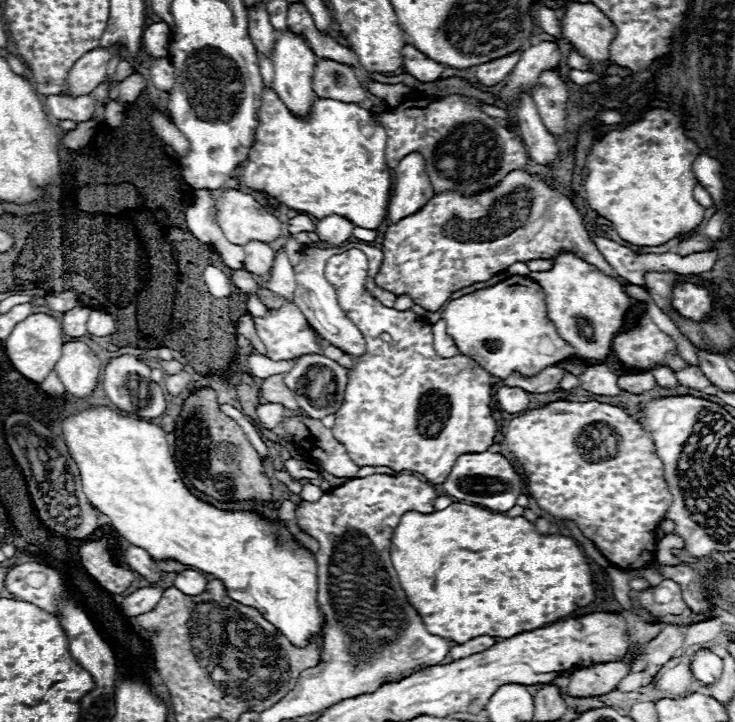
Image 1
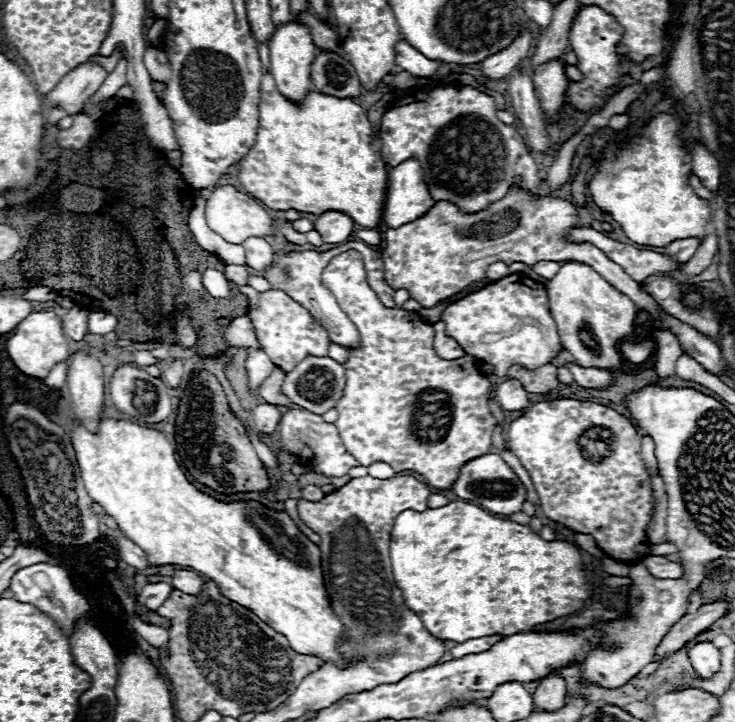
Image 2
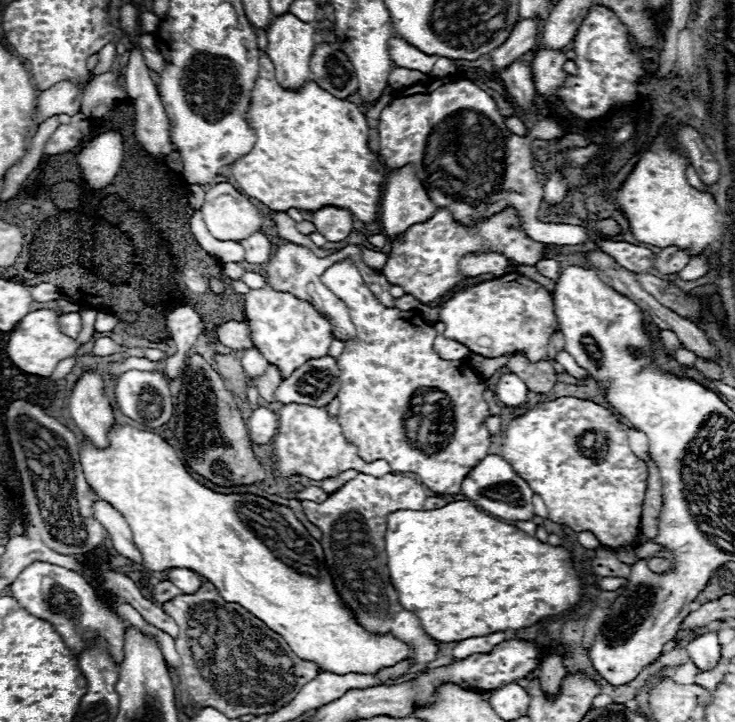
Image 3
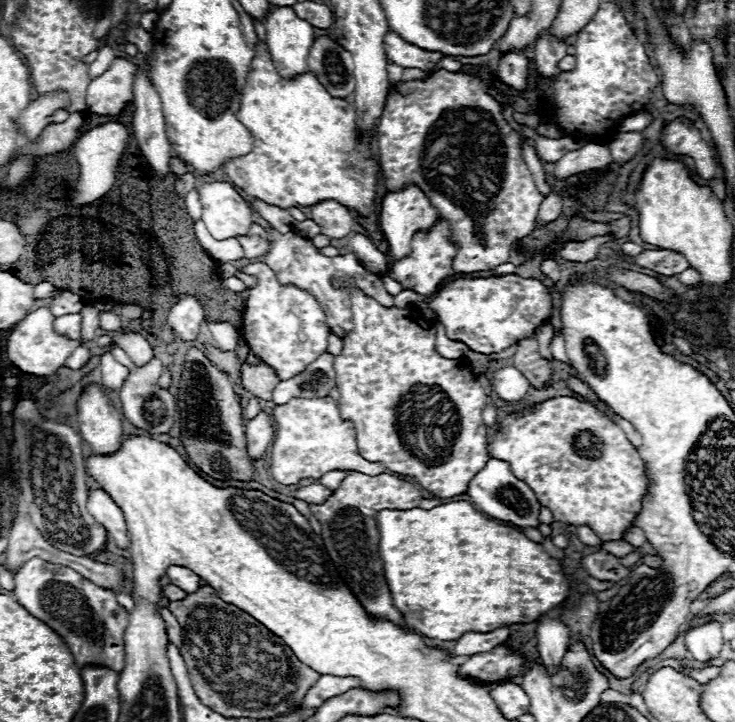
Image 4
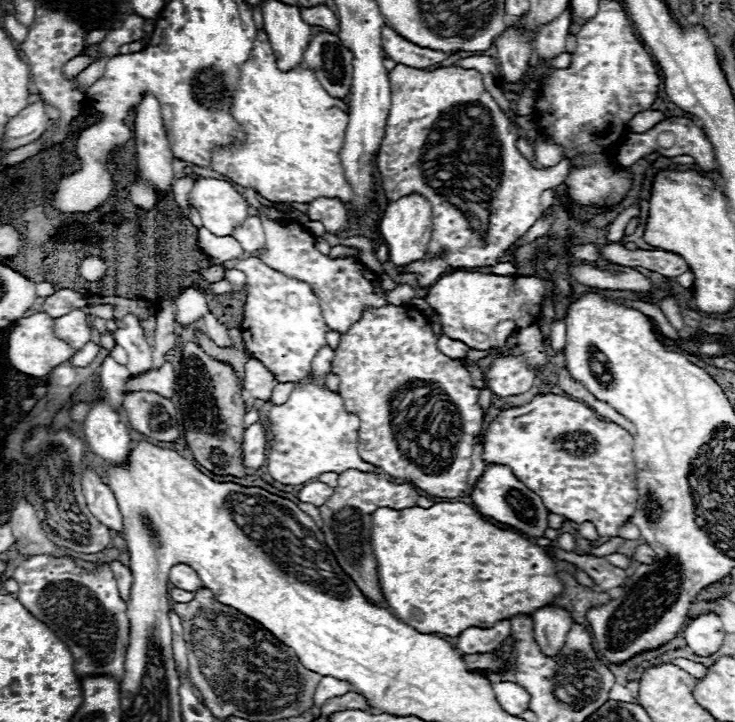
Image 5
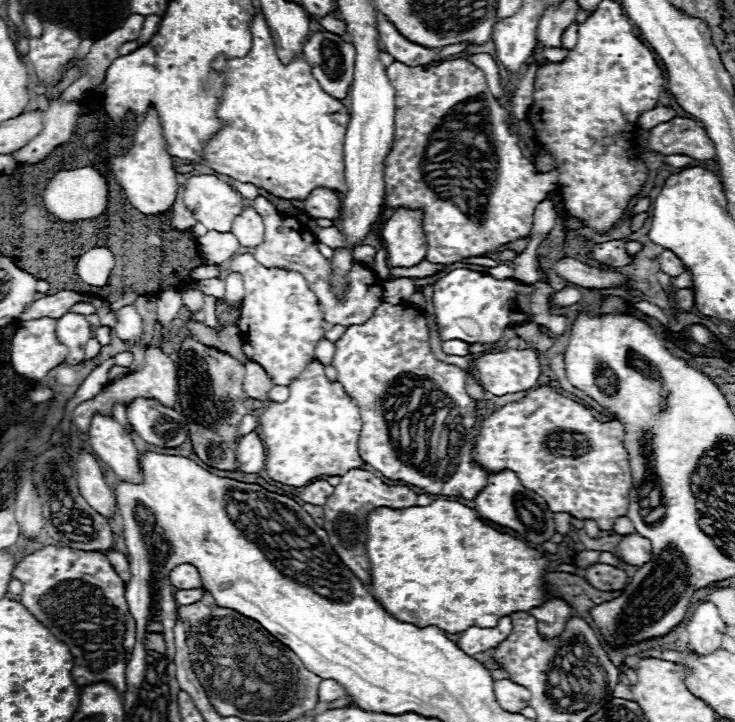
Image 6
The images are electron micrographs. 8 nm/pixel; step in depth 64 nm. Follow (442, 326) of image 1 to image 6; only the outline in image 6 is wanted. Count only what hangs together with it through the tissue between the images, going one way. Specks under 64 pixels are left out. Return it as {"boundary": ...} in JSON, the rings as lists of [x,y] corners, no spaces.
{"boundary":[[[448,340],[448,342],[442,342],[442,350],[448,354],[448,356],[468,356],[470,344],[464,344],[462,340]]]}

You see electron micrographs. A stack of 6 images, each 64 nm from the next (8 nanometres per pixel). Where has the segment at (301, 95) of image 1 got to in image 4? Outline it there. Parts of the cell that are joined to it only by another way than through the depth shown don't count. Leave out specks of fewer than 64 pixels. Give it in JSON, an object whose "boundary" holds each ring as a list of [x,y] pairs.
{"boundary":[[[274,6],[264,18],[264,26],[266,44],[280,76],[292,78],[302,72],[308,72],[306,56],[314,42],[312,24],[298,18],[292,6]]]}

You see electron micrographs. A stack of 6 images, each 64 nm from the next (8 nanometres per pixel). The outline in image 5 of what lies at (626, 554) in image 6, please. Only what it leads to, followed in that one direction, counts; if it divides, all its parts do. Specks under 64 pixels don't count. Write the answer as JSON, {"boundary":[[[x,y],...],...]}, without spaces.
{"boundary":[[[640,542],[632,554],[632,560],[640,562],[640,564],[652,564],[654,562],[654,552],[646,542]]]}

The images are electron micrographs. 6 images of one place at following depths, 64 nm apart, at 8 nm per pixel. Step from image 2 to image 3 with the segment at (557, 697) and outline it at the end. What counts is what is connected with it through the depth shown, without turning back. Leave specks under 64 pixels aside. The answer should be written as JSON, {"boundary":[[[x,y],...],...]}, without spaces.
{"boundary":[[[544,652],[544,660],[536,672],[542,680],[542,688],[548,690],[550,698],[554,698],[558,694],[558,684],[560,680],[564,678],[566,674],[566,668],[564,668],[564,662],[562,662],[562,656],[556,654],[556,652]]]}

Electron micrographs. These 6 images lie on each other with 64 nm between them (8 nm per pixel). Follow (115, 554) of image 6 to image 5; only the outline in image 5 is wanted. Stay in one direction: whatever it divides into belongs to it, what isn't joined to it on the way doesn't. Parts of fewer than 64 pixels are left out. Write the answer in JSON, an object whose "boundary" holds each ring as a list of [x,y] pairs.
{"boundary":[[[110,560],[110,568],[118,580],[118,590],[120,590],[120,596],[122,600],[128,602],[128,594],[130,594],[130,586],[132,586],[132,574],[130,574],[130,568],[124,566],[120,560]]]}

